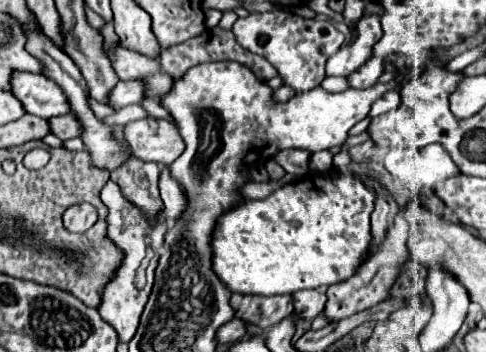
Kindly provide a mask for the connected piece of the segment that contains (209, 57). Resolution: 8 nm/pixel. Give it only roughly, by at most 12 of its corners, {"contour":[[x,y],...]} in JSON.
{"contour":[[220,28],[162,50],[174,80],[198,64],[234,60],[266,82],[278,74]]}

